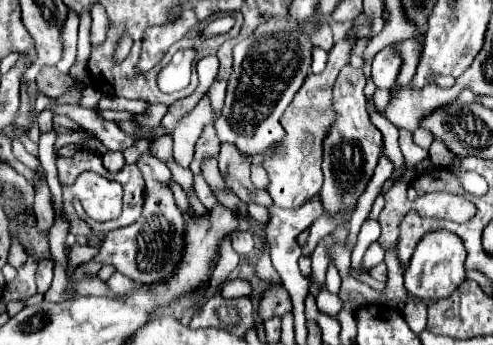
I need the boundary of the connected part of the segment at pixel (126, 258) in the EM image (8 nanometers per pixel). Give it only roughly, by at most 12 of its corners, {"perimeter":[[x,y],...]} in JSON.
{"perimeter":[[141,153],[149,189],[141,217],[111,231],[85,267],[113,265],[133,281],[171,279],[185,217],[167,165]]}

